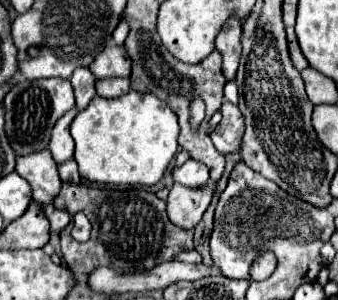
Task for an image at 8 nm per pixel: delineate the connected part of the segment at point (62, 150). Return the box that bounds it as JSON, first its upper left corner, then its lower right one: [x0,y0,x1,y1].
[50,110,78,164]

